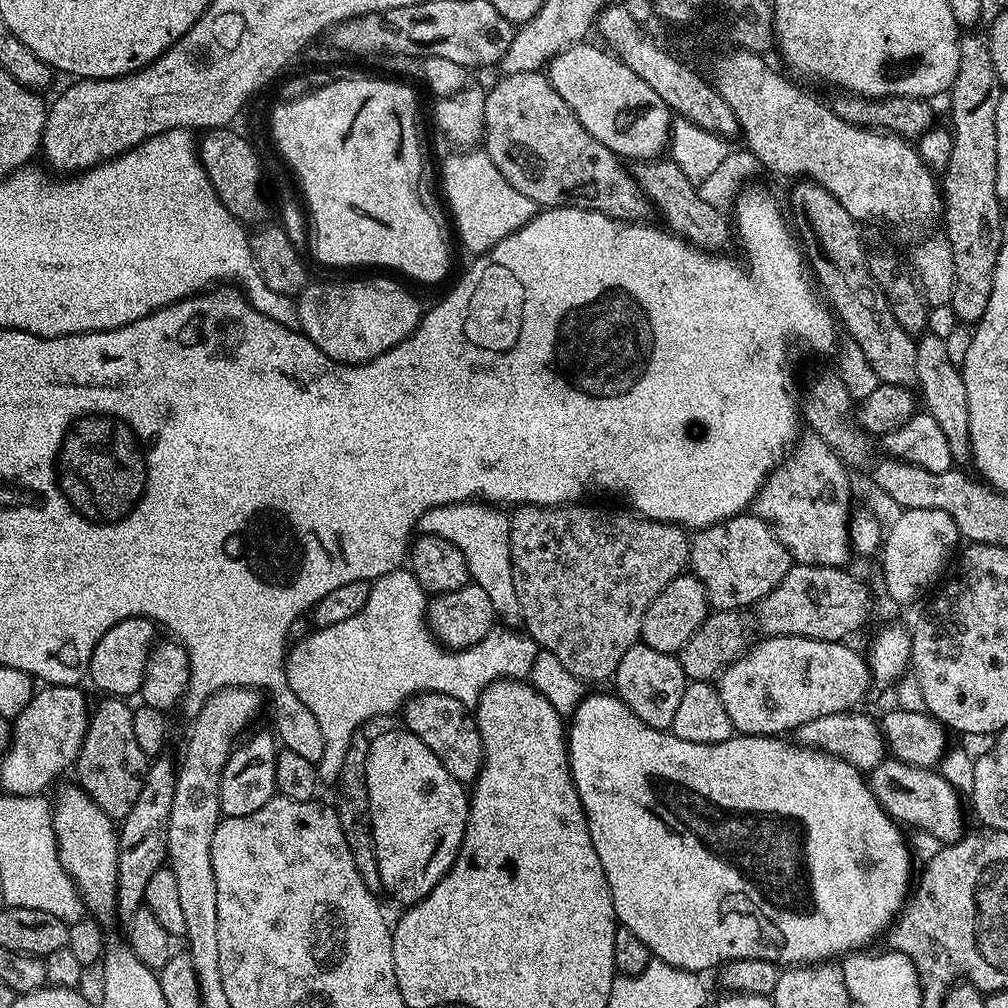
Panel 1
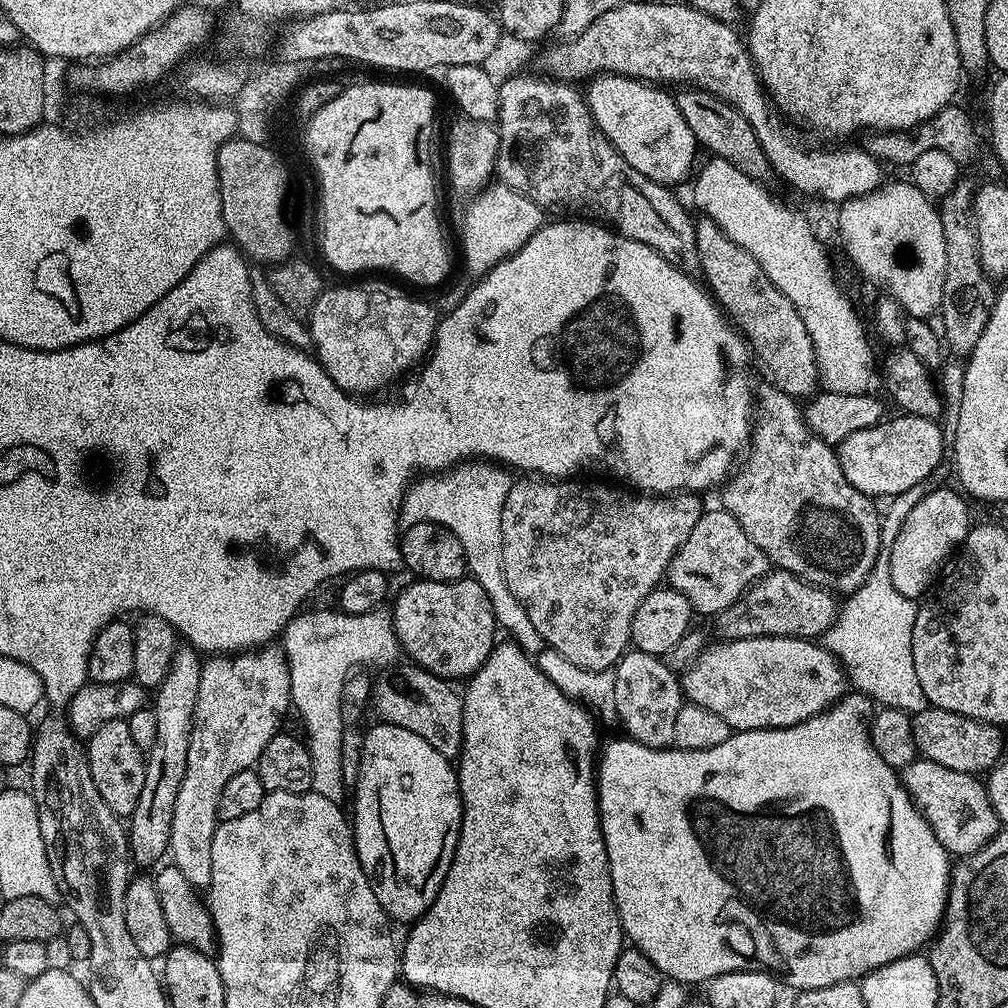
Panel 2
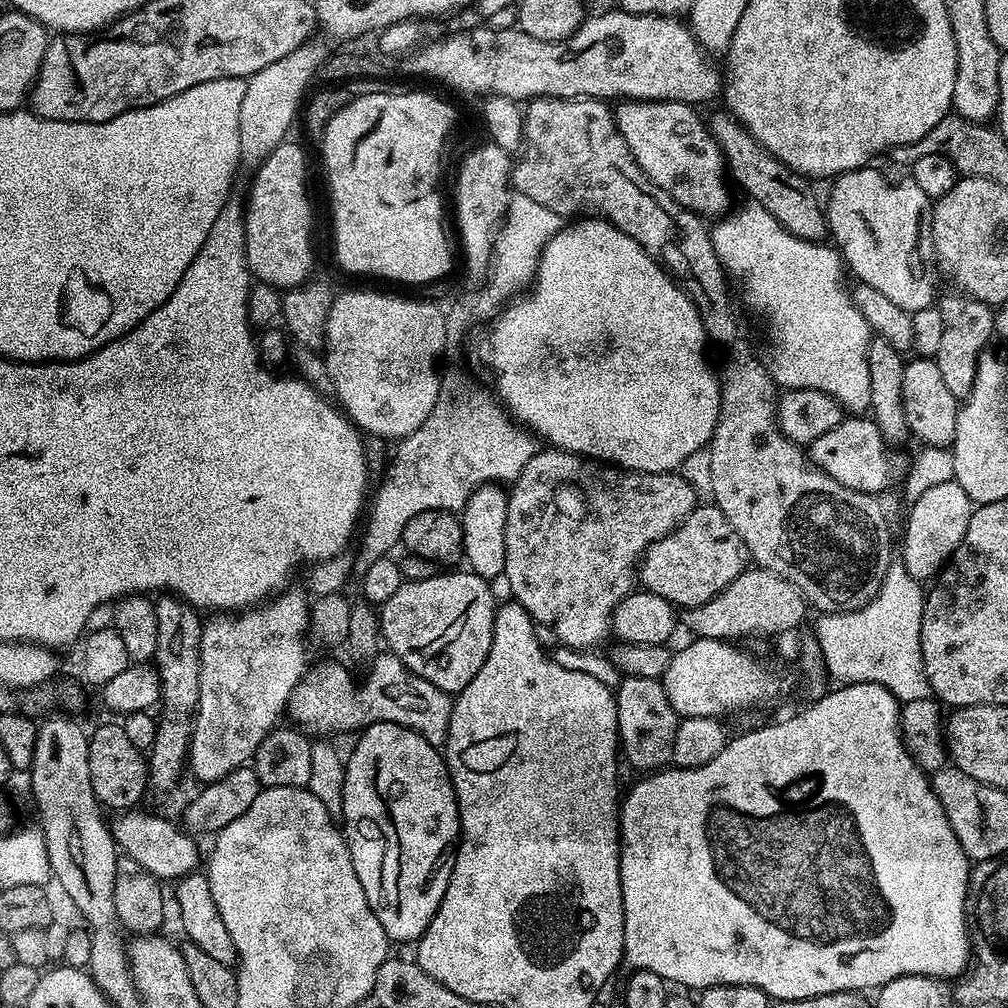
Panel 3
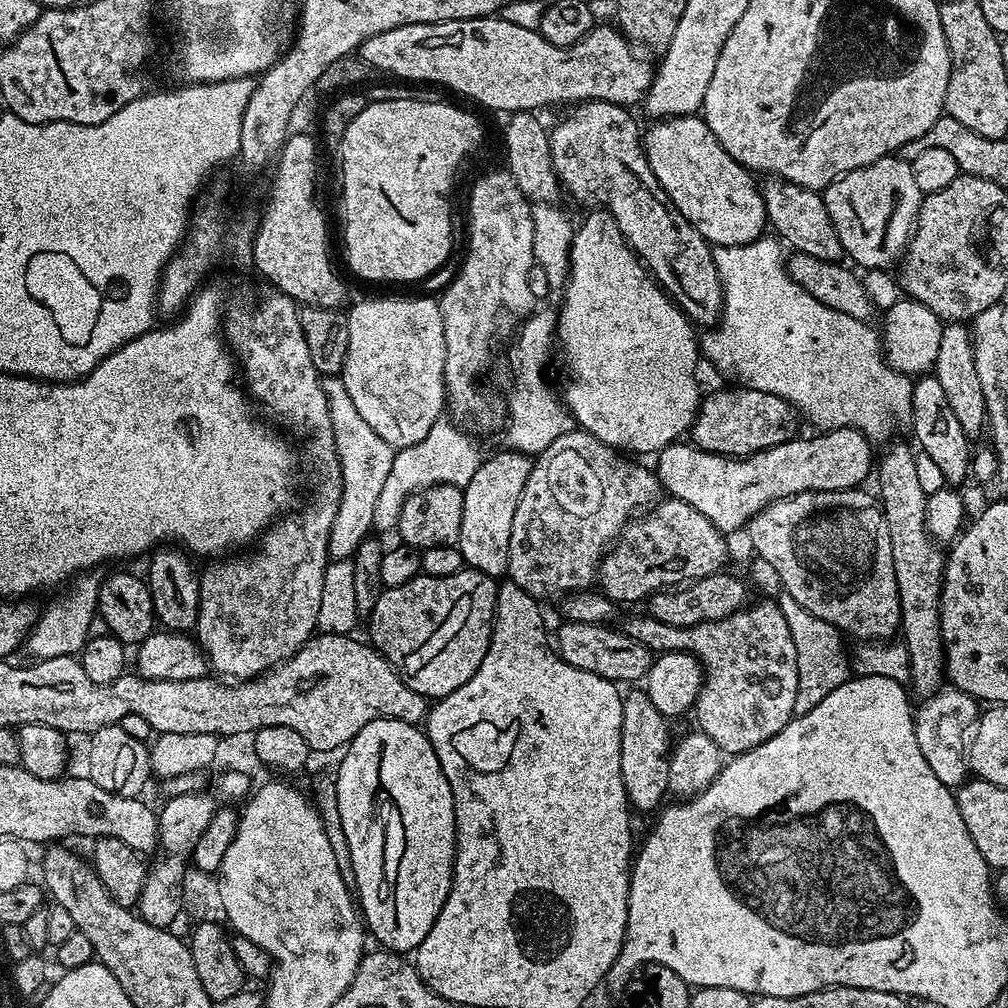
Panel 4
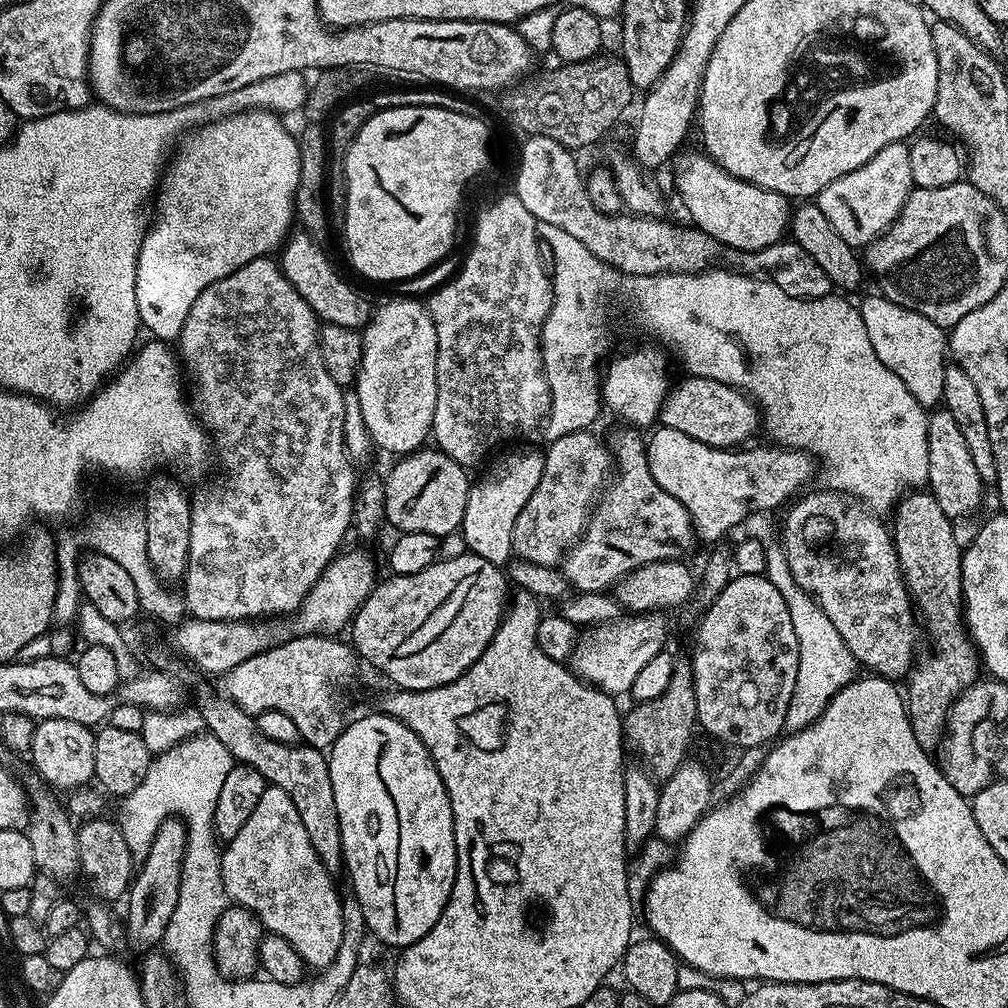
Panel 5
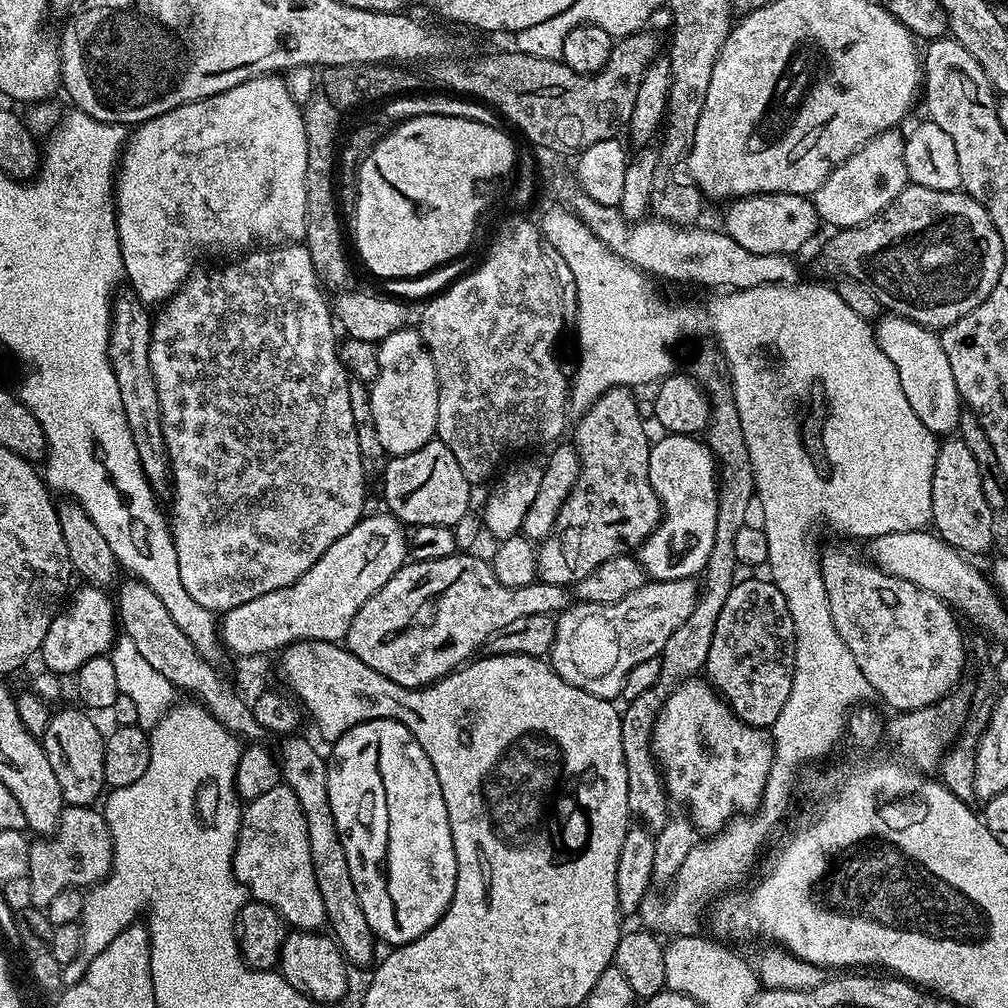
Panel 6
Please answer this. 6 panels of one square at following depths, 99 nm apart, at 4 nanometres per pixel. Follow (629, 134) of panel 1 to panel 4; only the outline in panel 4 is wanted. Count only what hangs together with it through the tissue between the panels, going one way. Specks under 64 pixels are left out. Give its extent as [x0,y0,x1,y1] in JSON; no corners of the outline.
[642,115,769,248]

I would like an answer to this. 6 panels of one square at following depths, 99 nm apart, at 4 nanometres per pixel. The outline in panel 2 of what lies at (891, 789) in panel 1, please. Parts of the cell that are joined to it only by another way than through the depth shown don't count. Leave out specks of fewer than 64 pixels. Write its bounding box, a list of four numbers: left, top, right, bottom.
[899,758,1002,857]

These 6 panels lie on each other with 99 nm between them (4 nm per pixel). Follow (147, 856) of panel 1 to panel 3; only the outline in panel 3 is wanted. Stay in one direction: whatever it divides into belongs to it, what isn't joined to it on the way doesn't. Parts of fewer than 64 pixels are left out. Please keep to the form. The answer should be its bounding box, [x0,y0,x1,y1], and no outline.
[146,595,204,792]

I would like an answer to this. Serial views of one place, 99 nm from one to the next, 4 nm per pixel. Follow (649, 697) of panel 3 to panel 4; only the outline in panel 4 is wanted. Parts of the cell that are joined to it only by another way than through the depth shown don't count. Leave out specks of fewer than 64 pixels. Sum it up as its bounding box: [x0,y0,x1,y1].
[620,690,670,813]

